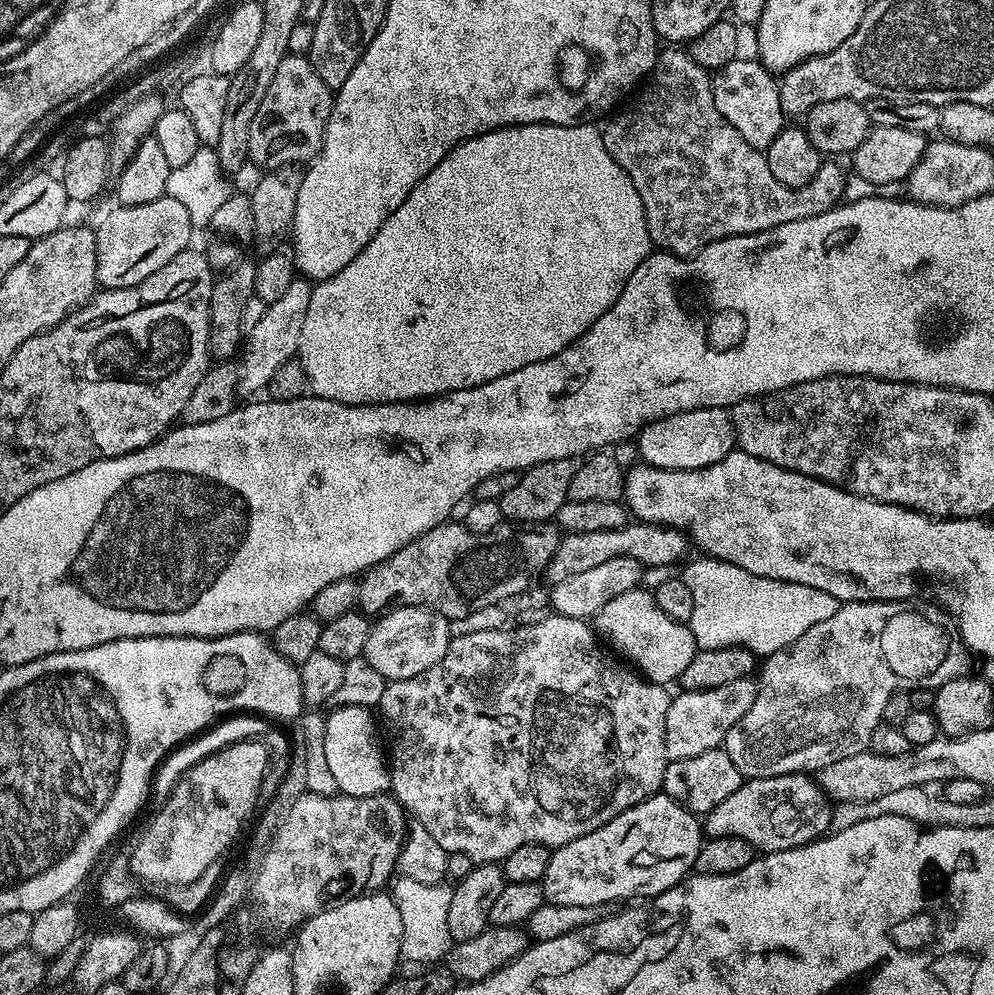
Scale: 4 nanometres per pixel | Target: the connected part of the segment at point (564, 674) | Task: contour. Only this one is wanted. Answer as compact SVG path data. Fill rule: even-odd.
M548 614L548 615L545 615L545 617L544 617L544 620L542 620L542 621L540 621L540 622L538 622L538 623L537 623L537 624L520 624L520 625L519 625L519 626L511 626L511 627L509 627L509 628L506 628L506 629L500 629L500 630L481 630L481 631L479 631L479 632L478 632L478 633L474 633L474 634L467 634L467 635L463 635L463 636L461 636L461 637L453 637L453 638L452 638L452 640L451 640L451 641L450 641L450 643L449 643L449 644L448 644L448 649L447 649L447 650L446 650L446 654L442 654L442 658L441 658L441 659L440 659L440 661L438 661L438 662L437 662L437 664L435 664L435 665L434 665L434 666L430 666L430 670L422 670L422 674L418 674L418 675L417 675L417 676L415 676L415 677L414 677L414 678L406 678L406 679L405 679L405 680L389 680L389 681L387 681L387 684L386 684L386 686L385 686L385 693L384 693L384 694L382 694L382 698L381 698L381 700L380 700L380 703L379 703L379 705L378 705L378 712L379 712L379 715L380 715L380 716L381 716L381 717L382 717L382 720L383 720L383 716L382 716L382 715L384 715L384 720L385 720L385 722L386 722L386 723L388 723L388 728L389 728L389 730L390 730L390 731L392 731L392 756L391 756L391 752L390 752L390 775L391 775L391 777L392 777L392 787L391 787L391 789L390 789L390 792L391 792L391 795L392 795L392 796L393 796L393 797L394 797L394 798L395 798L395 799L396 799L396 800L397 800L397 801L398 801L398 803L400 803L400 807L401 807L401 808L403 808L403 809L404 809L404 811L405 811L405 813L407 813L407 815L408 815L408 816L409 816L409 817L411 817L411 819L412 819L412 820L413 820L413 821L415 821L415 823L418 823L418 824L421 824L421 825L422 825L422 826L426 826L426 830L427 830L427 831L428 831L428 833L429 833L429 834L431 834L431 835L432 835L432 837L433 837L433 838L434 838L434 842L438 842L438 846L442 846L442 850L446 850L446 851L447 851L447 852L457 852L457 853L458 853L458 854L467 854L467 855L468 855L468 857L470 857L470 858L471 858L471 860L473 860L473 862L475 862L475 863L476 863L476 864L494 864L494 863L497 863L497 862L502 862L502 861L503 861L503 860L505 860L505 858L506 858L506 857L507 857L507 856L509 856L509 855L510 855L510 854L514 854L514 850L518 850L518 846L526 846L526 845L527 845L527 844L544 844L544 845L545 845L545 846L546 846L546 847L547 847L547 848L550 848L550 849L553 849L553 850L555 850L555 849L558 849L558 848L560 848L560 847L562 847L562 846L563 846L563 845L564 845L564 844L569 844L569 843L570 843L570 842L574 842L574 838L582 838L582 834L590 834L590 833L591 833L591 832L593 832L593 831L594 831L594 830L598 830L598 826L606 826L606 822L610 822L610 818L614 818L614 817L615 817L615 816L616 816L616 815L617 815L617 814L618 814L618 813L619 813L619 812L625 812L625 811L626 811L626 810L630 810L630 806L638 806L638 802L642 802L642 801L643 801L643 800L645 800L645 799L646 799L646 798L650 798L650 797L651 797L651 796L655 796L655 795L657 795L657 793L659 793L659 792L660 792L660 791L661 791L661 789L663 789L663 786L664 786L664 771L665 771L665 770L666 770L666 766L667 766L667 765L668 765L668 762L669 762L669 759L668 759L668 755L667 755L667 754L666 754L666 714L665 714L665 713L664 713L664 710L665 710L665 708L667 708L667 707L668 707L668 702L669 702L669 699L670 699L670 692L668 692L668 691L669 691L669 689L668 689L668 688L667 688L667 687L665 687L665 685L663 685L663 684L653 684L653 683L652 683L652 681L650 681L650 680L646 680L646 679L644 679L644 677L643 677L643 675L641 675L641 673L640 673L640 672L639 672L639 671L636 671L636 670L633 670L633 669L632 669L632 668L631 668L631 667L628 667L628 666L625 666L625 665L624 665L624 664L623 664L623 663L620 663L620 664L621 664L621 665L620 665L620 664L615 664L615 662L614 662L614 661L612 661L612 660L611 660L611 658L610 658L610 657L608 657L608 656L607 656L607 654L606 654L606 653L604 653L604 652L603 652L603 650L602 650L602 649L600 649L600 644L599 644L599 643L600 643L600 644L601 644L601 641L600 641L600 640L599 640L599 639L598 639L598 636L597 636L597 633L596 633L596 632L595 632L595 631L594 631L594 628L593 628L593 625L592 625L592 624L591 624L591 623L589 623L589 621L588 621L588 620L579 620L579 619L578 619L578 618L566 618L566 617L565 617L565 616L558 616L558 615L555 615L555 614ZM544 731L548 731L548 732L556 732L556 736L557 736L557 738L558 738L558 739L560 739L560 740L564 740L564 739L568 739L568 740L569 740L569 742L570 742L570 743L572 743L572 748L573 748L573 750L574 750L574 751L576 751L576 752L577 752L577 754L578 754L578 755L580 755L580 756L584 756L584 755L586 755L586 754L587 754L587 752L596 752L596 751L598 751L598 750L599 750L599 748L600 748L600 743L602 743L602 742L603 742L603 740L617 740L617 742L618 742L618 743L620 743L620 744L624 744L624 743L626 743L626 742L627 742L627 740L629 740L629 742L630 742L630 743L632 743L632 744L633 744L633 746L634 746L634 747L636 747L636 748L632 748L632 749L630 749L630 750L629 750L629 752L628 752L628 760L629 760L629 762L630 762L630 763L632 763L632 764L540 764L540 736L539 736L539 734L538 734L538 733L536 733L536 732L544 732ZM640 747L644 747L644 748L652 748L652 752L648 752L648 753L646 753L646 754L645 754L645 756L644 756L644 752L643 752L643 750L642 750L642 749L640 749Z

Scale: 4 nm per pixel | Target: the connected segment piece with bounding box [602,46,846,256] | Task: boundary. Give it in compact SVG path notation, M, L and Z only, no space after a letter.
M680 46L665 49L657 55L656 66L646 83L635 93L636 101L625 112L617 111L611 117L613 120L602 128L610 158L626 170L642 198L648 233L659 251L670 252L674 256L694 256L710 242L765 232L774 226L786 226L786 222L798 222L837 207L844 195L846 179L846 172L836 165L839 163L821 163L818 174L814 174L806 186L782 186L782 182L770 174L767 155L750 146L746 138L742 138L742 134L738 134L738 130L734 130L734 126L716 112L711 79L684 80L685 49Z

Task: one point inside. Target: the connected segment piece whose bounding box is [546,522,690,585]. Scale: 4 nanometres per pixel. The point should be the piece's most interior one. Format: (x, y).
(653, 546)

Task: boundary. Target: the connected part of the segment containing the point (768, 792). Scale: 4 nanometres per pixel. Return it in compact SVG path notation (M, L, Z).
M791 772L785 776L767 776L757 780L745 779L714 810L702 820L705 837L733 836L746 838L761 853L781 852L800 848L812 840L819 840L832 828L833 801L820 789L811 775Z

